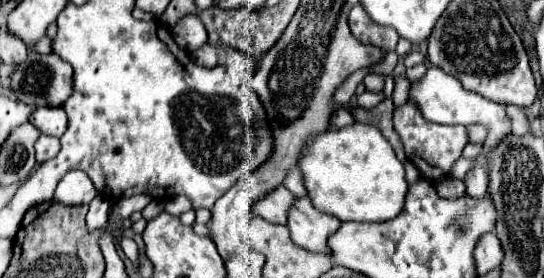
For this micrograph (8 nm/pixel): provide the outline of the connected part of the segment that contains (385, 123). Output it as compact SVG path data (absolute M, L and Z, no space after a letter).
M385 99L383 103L379 103L379 105L373 107L373 109L355 107L351 113L353 113L355 121L359 121L359 123L373 123L373 125L377 125L377 127L381 129L381 133L383 133L383 135L389 139L389 143L393 145L399 161L403 161L403 163L407 161L405 151L403 151L403 143L401 143L399 135L397 135L395 129L393 129L393 123L391 123L391 117L393 117L393 103L391 103L391 99Z

